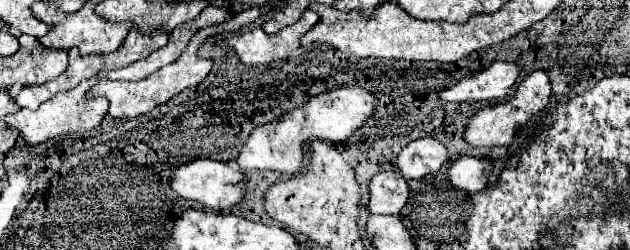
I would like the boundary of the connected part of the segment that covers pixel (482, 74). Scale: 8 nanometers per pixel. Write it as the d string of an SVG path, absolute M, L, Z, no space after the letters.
M491 62L487 68L459 80L455 86L443 90L439 98L443 102L467 102L467 100L497 100L505 98L519 76L519 66L511 62Z

